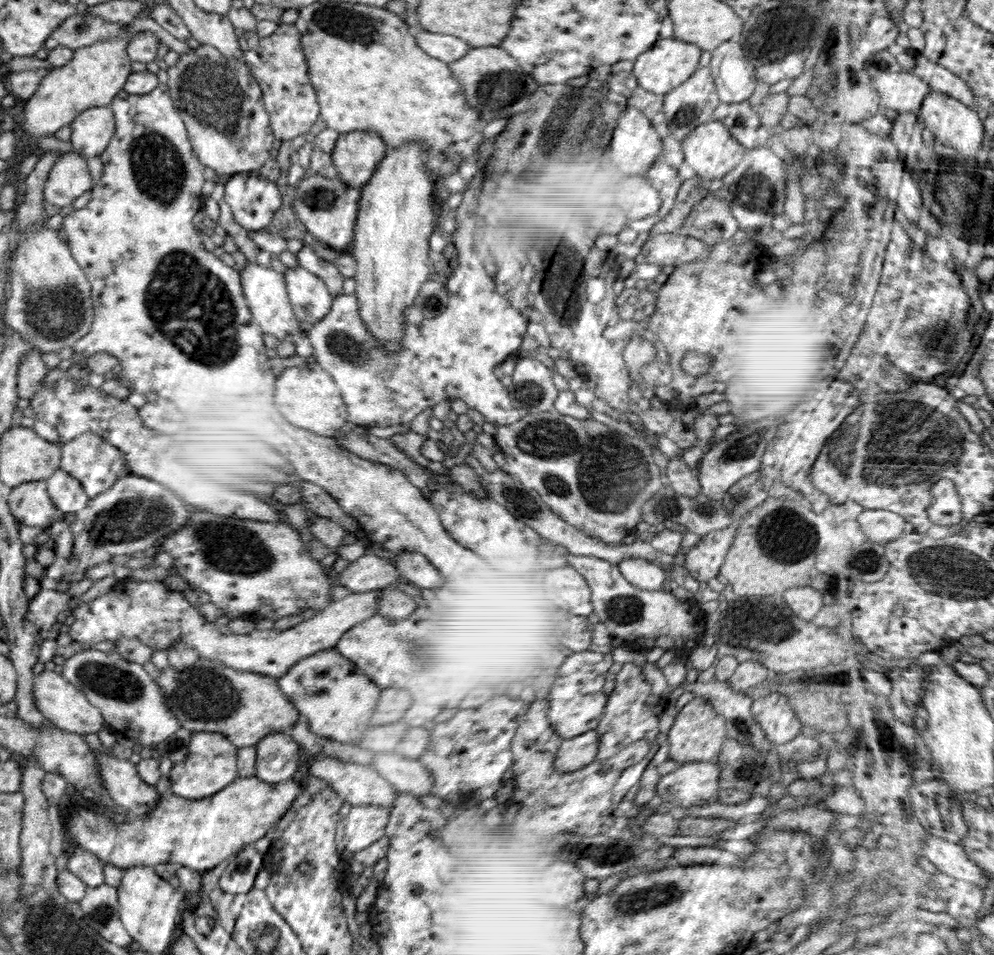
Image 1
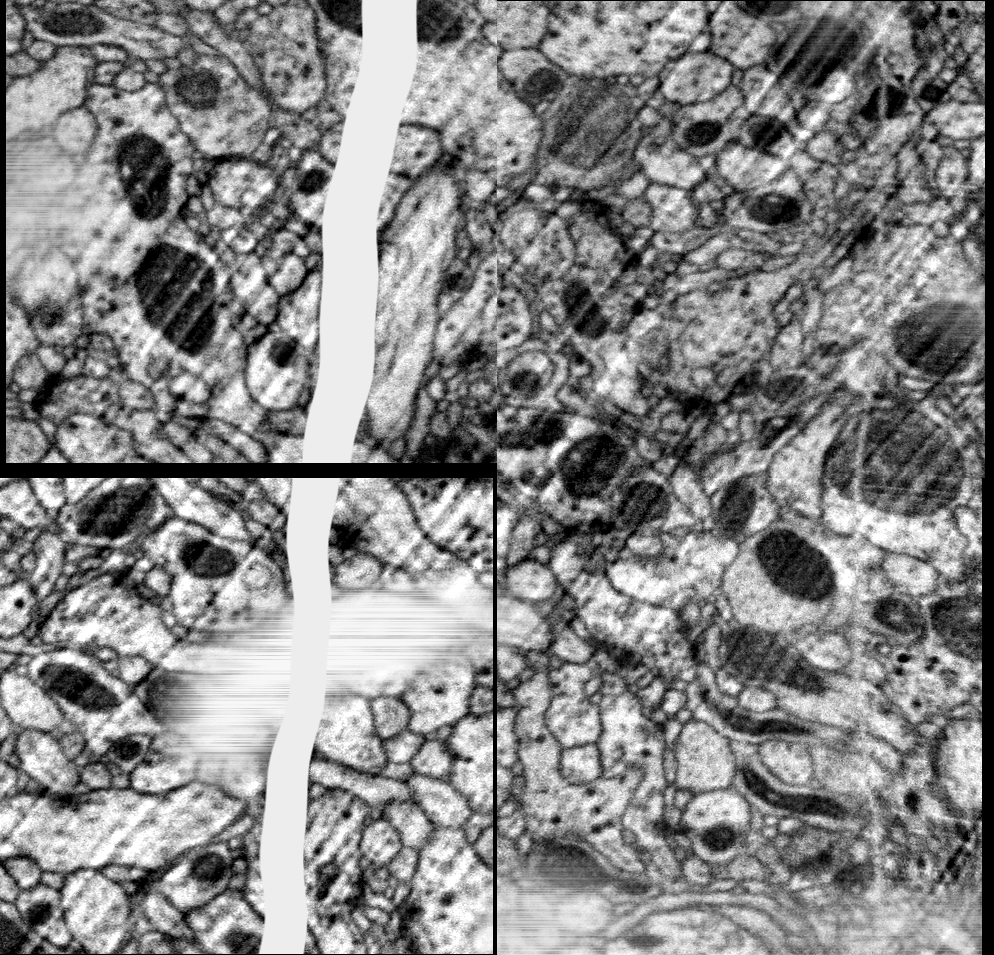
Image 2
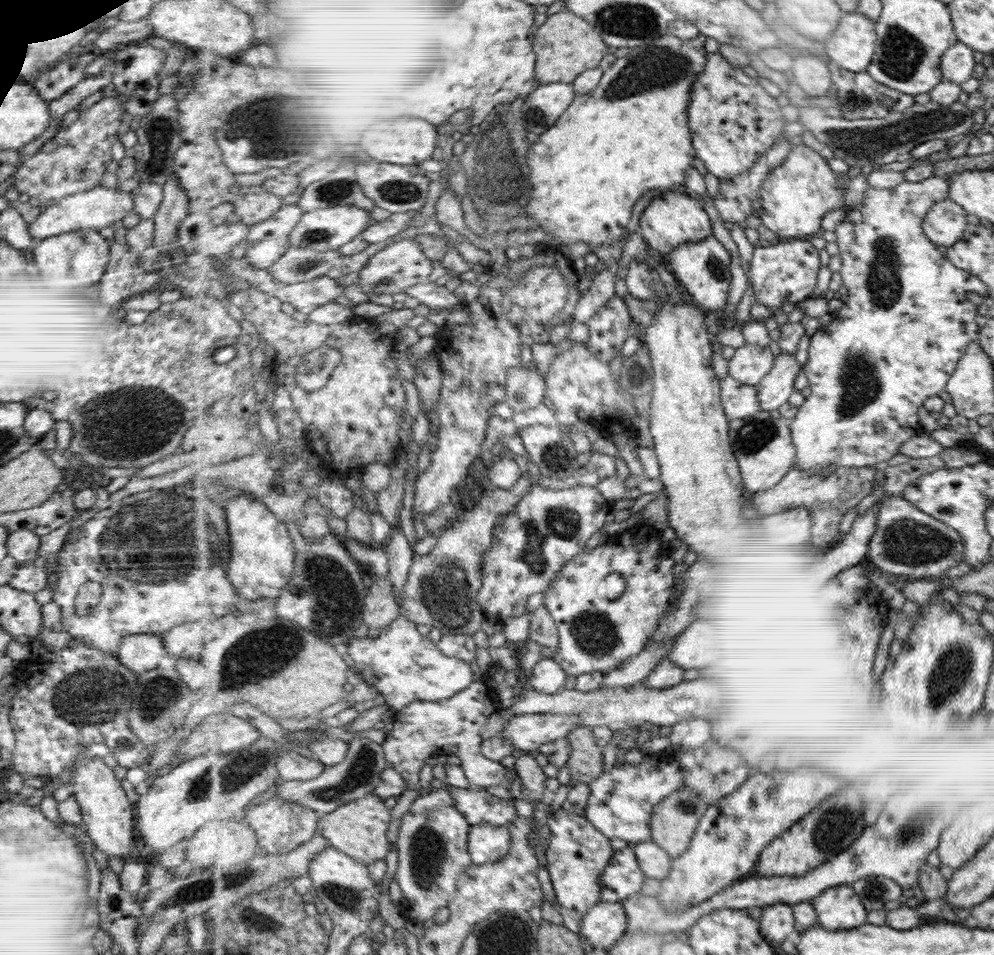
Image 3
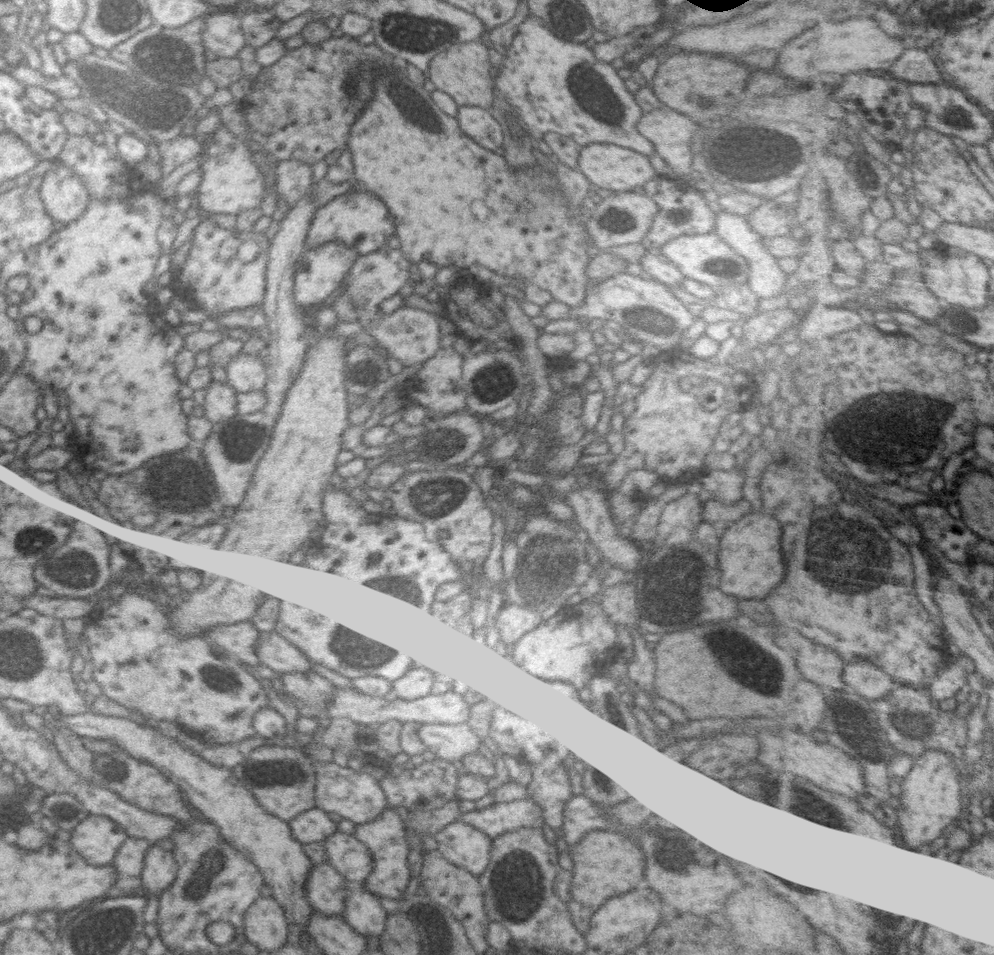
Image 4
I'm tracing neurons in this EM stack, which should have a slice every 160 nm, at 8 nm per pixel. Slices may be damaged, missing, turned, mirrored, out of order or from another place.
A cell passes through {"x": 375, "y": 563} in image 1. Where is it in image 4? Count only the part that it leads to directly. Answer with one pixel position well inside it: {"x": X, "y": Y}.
{"x": 279, "y": 654}

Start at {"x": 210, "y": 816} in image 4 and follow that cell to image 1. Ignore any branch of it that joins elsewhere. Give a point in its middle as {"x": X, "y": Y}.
{"x": 340, "y": 703}

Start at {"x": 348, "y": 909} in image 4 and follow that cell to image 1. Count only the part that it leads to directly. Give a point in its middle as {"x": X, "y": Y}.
{"x": 407, "y": 775}

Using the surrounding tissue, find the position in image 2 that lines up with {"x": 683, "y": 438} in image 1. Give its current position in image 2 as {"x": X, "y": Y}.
{"x": 681, "y": 434}

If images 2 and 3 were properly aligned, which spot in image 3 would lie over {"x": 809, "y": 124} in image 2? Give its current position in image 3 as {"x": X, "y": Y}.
{"x": 282, "y": 191}

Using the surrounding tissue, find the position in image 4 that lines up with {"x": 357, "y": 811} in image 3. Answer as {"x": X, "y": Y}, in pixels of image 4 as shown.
{"x": 592, "y": 848}

